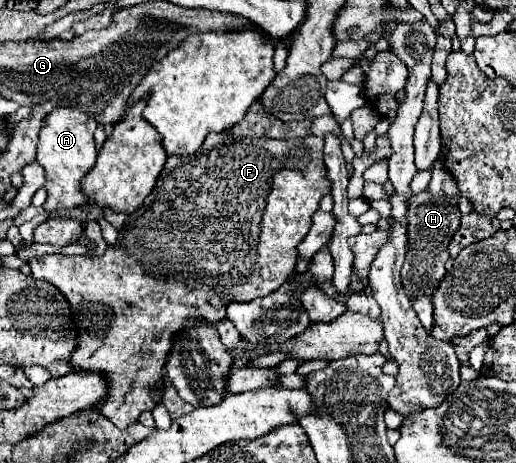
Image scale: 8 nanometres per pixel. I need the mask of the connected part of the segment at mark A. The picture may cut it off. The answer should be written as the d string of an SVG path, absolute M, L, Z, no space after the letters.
M55 108L47 116L37 146L37 162L45 168L47 174L45 180L47 202L43 206L47 212L61 210L61 208L77 208L89 202L89 198L81 192L81 178L93 168L97 158L95 140L93 140L95 128L97 122L91 120L87 114L79 112L77 108Z

